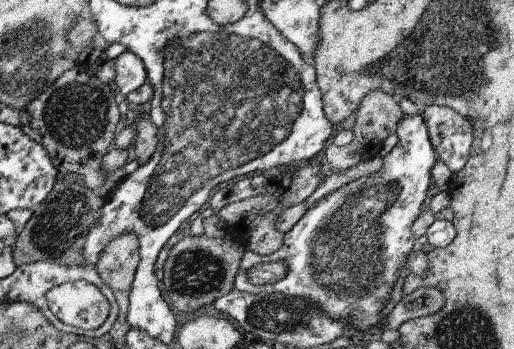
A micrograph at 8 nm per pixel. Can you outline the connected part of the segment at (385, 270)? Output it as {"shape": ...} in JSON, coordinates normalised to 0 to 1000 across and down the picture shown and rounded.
{"shape":[[[819,324],[809,332],[786,332],[774,358],[772,384],[774,413],[745,453],[747,467],[733,496],[669,530],[621,573],[611,593],[603,593],[572,653],[551,673],[551,696],[535,725],[504,734],[479,713],[457,797],[457,828],[484,834],[484,817],[475,817],[475,785],[481,785],[484,768],[516,751],[553,751],[560,771],[553,799],[529,822],[514,817],[512,840],[533,834],[613,865],[642,911],[677,917],[679,940],[696,937],[708,948],[726,934],[741,934],[739,897],[767,831],[774,791],[782,788],[778,771],[811,688],[802,670],[800,648],[823,605],[821,590],[833,564],[833,542],[837,527],[844,524],[839,496],[852,461]]]}

